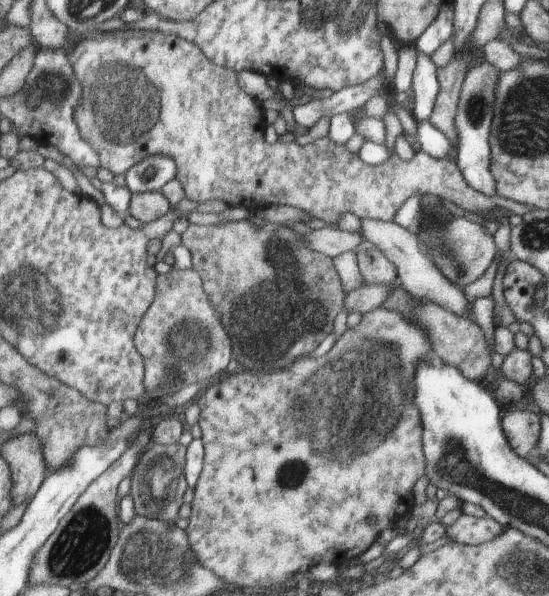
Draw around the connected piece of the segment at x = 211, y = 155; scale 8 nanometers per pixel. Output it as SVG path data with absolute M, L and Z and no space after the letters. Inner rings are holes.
M117 29L113 32L94 32L92 35L80 38L75 42L75 46L67 52L67 60L69 60L69 64L71 64L73 72L75 72L73 78L80 82L80 84L85 84L85 91L83 92L81 101L79 101L74 108L76 124L79 126L78 129L82 137L97 151L98 157L100 158L100 166L111 171L114 175L127 174L128 170L131 170L131 167L139 164L144 158L150 157L151 155L171 155L176 160L178 166L177 178L184 186L186 198L195 202L218 199L231 207L244 207L252 214L254 214L257 209L267 205L291 205L309 212L313 218L319 218L327 223L327 225L337 224L338 218L343 213L356 214L360 219L369 217L382 221L392 221L393 218L397 216L397 212L401 210L401 206L403 206L411 196L415 196L417 192L423 195L435 195L442 199L444 198L455 204L455 206L459 206L459 208L465 210L465 212L474 212L483 217L487 214L492 214L495 207L500 207L510 213L521 216L533 210L532 206L519 204L519 202L509 200L509 198L501 198L499 195L487 196L478 193L465 182L455 162L449 159L433 158L433 156L423 150L420 150L408 160L404 160L402 157L393 153L385 164L373 166L363 162L359 153L351 154L351 152L347 151L345 146L335 144L335 142L329 140L327 136L317 139L308 145L301 146L295 143L295 141L285 143L277 140L274 143L268 144L265 142L264 133L267 127L264 117L265 110L263 110L255 97L249 96L249 94L239 86L237 71L211 62L211 59L207 58L207 55L198 44L189 42L187 39L182 39L175 35L144 29ZM157 128L171 128L171 134L157 134Z

